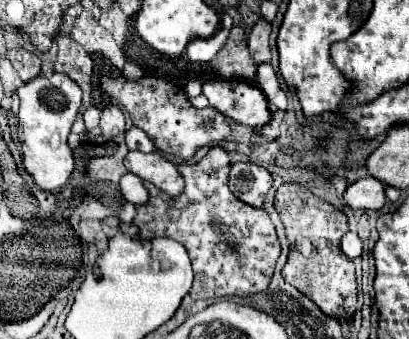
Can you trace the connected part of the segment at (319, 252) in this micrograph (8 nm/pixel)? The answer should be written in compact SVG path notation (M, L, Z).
M282 184L276 190L274 208L286 228L290 244L288 262L282 268L282 276L304 296L308 296L326 316L350 318L356 312L356 276L354 262L340 250L340 240L348 232L348 218L342 210L314 196L306 186Z

